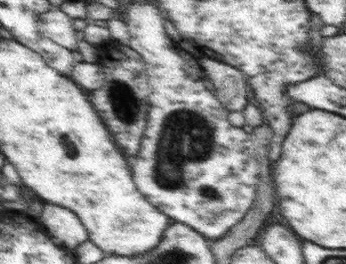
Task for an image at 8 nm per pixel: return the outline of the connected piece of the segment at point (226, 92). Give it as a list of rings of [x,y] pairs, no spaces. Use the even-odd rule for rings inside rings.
[[[204,58],[201,68],[214,86],[214,95],[228,111],[242,111],[247,105],[246,78],[237,68]]]

